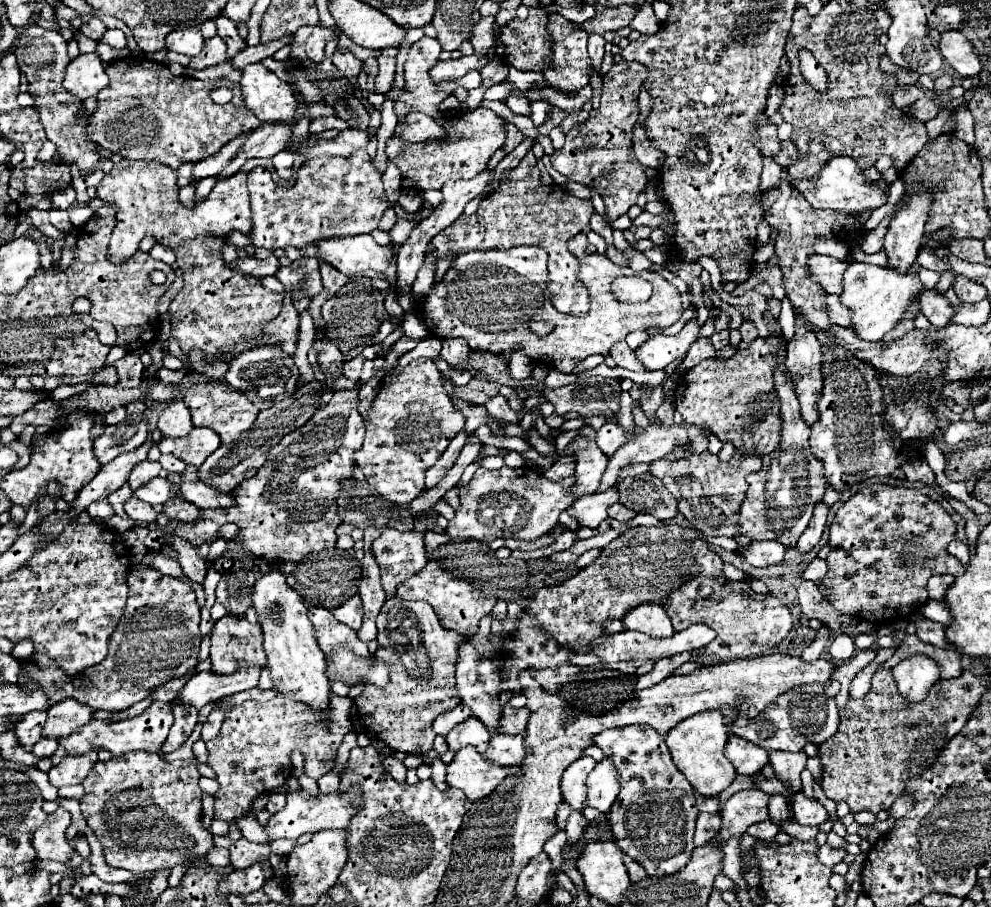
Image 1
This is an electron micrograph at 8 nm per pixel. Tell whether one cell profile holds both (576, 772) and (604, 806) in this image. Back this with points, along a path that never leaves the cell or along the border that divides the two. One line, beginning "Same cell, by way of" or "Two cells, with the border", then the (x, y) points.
Two cells, with the border (586, 806), (586, 800), (588, 797), (586, 780), (589, 776), (589, 773), (591, 773), (591, 771), (593, 771), (593, 769), (595, 768), (596, 762)

